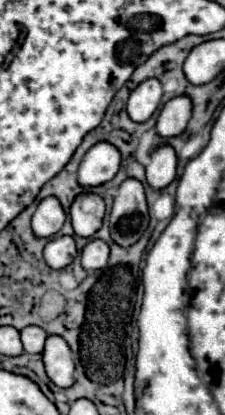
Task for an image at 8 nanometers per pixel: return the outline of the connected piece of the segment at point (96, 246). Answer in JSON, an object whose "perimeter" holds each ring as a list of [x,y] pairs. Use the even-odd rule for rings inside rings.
{"perimeter":[[[92,239],[84,249],[82,249],[82,267],[88,269],[102,269],[108,263],[110,247],[102,239]]]}

